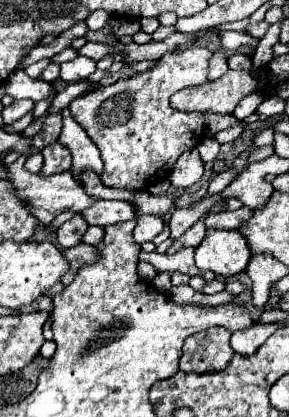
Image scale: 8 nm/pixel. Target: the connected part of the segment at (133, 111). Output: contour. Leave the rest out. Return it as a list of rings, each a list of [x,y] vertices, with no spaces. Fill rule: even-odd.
[[[205,47],[165,53],[153,69],[117,79],[107,87],[97,87],[71,101],[73,119],[85,129],[101,153],[101,183],[105,187],[147,189],[151,183],[169,175],[181,153],[195,149],[205,139],[203,113],[175,111],[169,105],[169,97],[185,87],[209,83],[207,63],[211,55]]]

